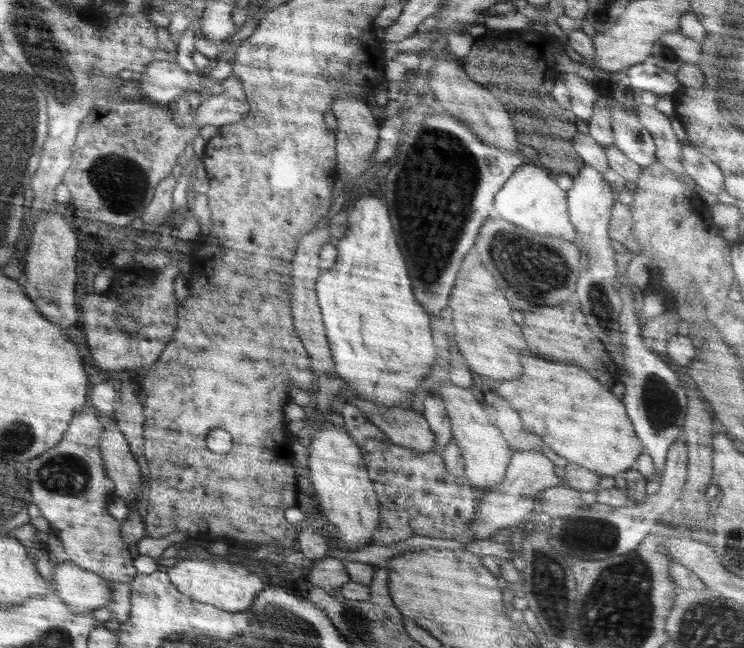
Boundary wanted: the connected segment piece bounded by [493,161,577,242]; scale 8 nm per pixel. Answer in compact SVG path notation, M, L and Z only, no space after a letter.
M524 161L497 192L494 210L498 210L500 218L530 232L557 236L574 242L577 234L569 219L567 191L562 190L548 173L547 169L534 165L533 162Z

